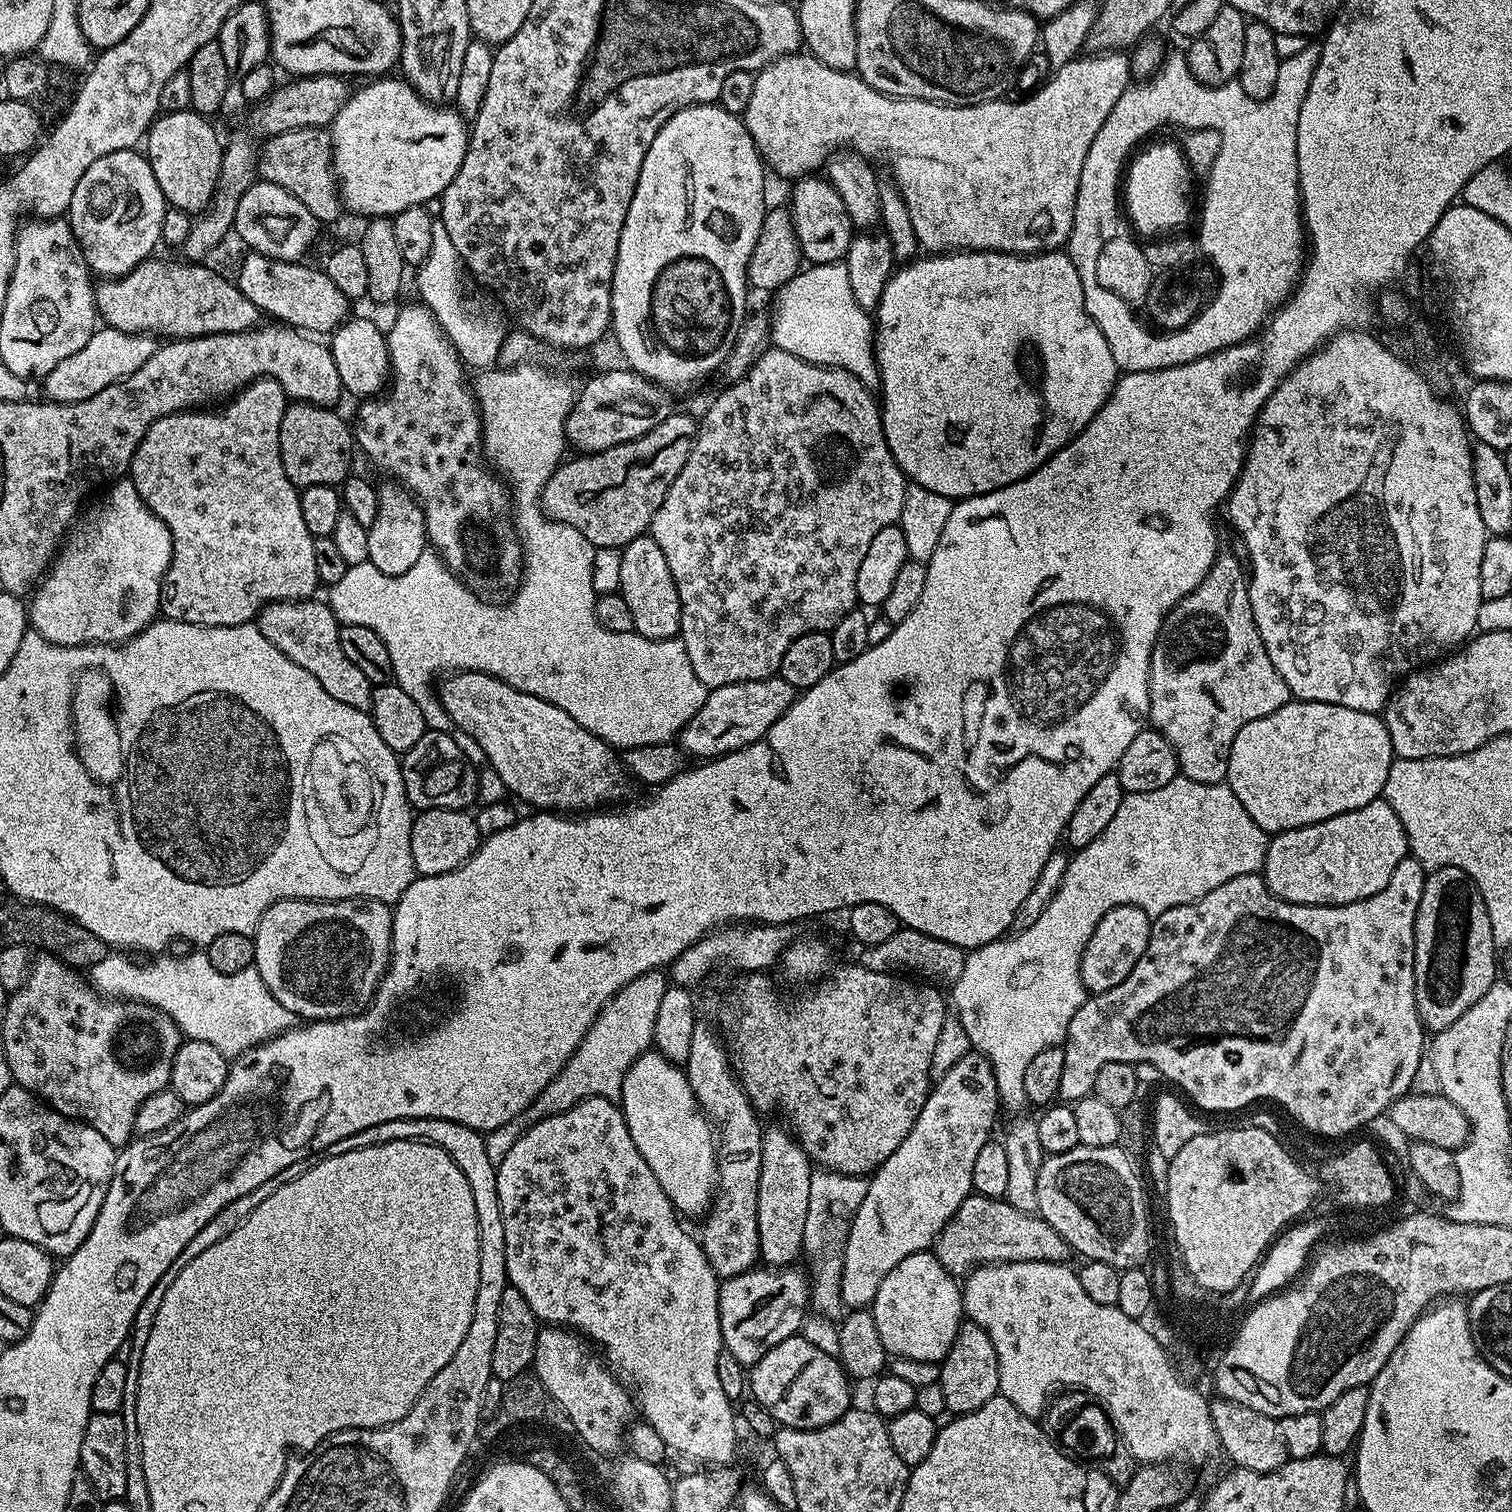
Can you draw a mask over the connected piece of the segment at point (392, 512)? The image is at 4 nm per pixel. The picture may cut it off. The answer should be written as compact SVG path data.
M399 482L387 483L379 485L378 515L374 518L374 526L368 528L368 562L382 570L382 573L392 576L406 573L421 557L428 544L428 531L415 496Z

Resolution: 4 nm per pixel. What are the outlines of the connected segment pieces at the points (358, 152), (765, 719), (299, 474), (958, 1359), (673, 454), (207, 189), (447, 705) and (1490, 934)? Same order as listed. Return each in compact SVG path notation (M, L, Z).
M376 78L365 88L349 95L330 125L332 171L338 181L343 207L363 218L391 218L410 206L424 206L443 196L446 186L462 166L468 149L469 125L452 106L433 104L424 99L403 78Z
M778 674L767 680L734 682L730 686L718 686L709 691L706 702L686 722L680 731L678 744L689 757L715 758L728 752L737 752L764 737L764 732L782 718L784 711L792 705L798 695L797 689L790 686Z
M299 402L289 403L288 409L284 411L284 417L278 430L278 442L282 454L282 466L286 470L286 478L297 490L303 490L310 486L333 486L343 485L348 479L352 468L352 448L354 452L354 432L342 417L336 413L335 407L323 408L313 404L301 404Z
M971 1322L961 1323L950 1350L940 1364L939 1383L942 1386L942 1395L946 1398L948 1412L952 1414L978 1410L999 1393L998 1354L994 1350L990 1334L986 1334L982 1326Z
M673 414L654 426L654 430L642 434L642 438L610 446L610 450L577 455L577 460L565 459L554 474L550 474L540 495L544 515L566 526L574 526L574 530L582 533L595 549L625 548L634 542L634 538L645 535L651 529L654 514L658 514L658 506L662 506L662 498L666 498L666 490L674 486L674 478L678 478L682 466L686 466L697 431L697 417Z
M168 110L157 115L146 137L146 155L162 186L165 201L189 214L199 214L208 207L216 192L222 162L222 139L212 129L213 121L191 110Z
M454 672L445 675L438 684L438 695L446 714L450 714L453 725L461 728L466 735L488 755L496 776L517 796L536 810L559 810L564 814L580 814L585 810L596 810L607 800L625 799L624 787L630 784L623 759L617 749L602 738L590 734L566 710L558 710L534 694L526 694L489 672Z
M1446 866L1431 869L1424 877L1422 902L1418 906L1414 926L1414 982L1416 1005L1420 1021L1429 1033L1446 1030L1450 1022L1462 1018L1470 1006L1498 979L1498 946L1494 942L1494 930L1490 926L1490 914L1486 914L1486 902L1477 890L1475 882L1460 868Z

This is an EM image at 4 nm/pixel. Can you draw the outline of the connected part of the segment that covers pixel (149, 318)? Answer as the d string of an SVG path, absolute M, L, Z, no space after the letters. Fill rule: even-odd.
M146 259L126 275L104 278L95 285L96 310L107 327L146 332L157 338L191 338L244 332L261 323L258 306L229 277L227 280L222 273L207 268L207 263L175 264L172 260L156 259Z

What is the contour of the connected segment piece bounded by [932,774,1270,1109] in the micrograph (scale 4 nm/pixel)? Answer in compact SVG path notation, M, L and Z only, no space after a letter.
M1178 774L1170 782L1166 782L1166 786L1161 786L1158 790L1127 793L1122 806L1118 806L1117 812L1114 813L1114 818L1110 818L1110 826L1106 826L1106 830L1102 830L1102 834L1098 834L1098 838L1094 838L1094 842L1090 842L1084 848L1071 853L1068 865L1066 866L1066 874L1062 878L1062 882L1050 902L1050 906L1046 906L1046 910L1042 910L1042 915L1031 926L1019 929L1015 933L1017 935L1016 940L1012 937L1012 934L1008 934L999 940L990 942L986 946L971 949L965 955L965 966L962 967L962 974L950 988L952 990L950 1004L951 1007L952 1004L956 1007L956 1016L960 1019L961 1025L958 1021L952 1020L952 1018L945 1019L944 1025L942 1026L942 1034L938 1038L938 1046L934 1046L932 1076L936 1078L944 1076L950 1070L950 1066L954 1066L954 1062L958 1062L967 1052L975 1049L981 1056L987 1056L992 1064L994 1076L998 1082L998 1090L1000 1091L1001 1105L1005 1109L1007 1107L1025 1107L1028 1104L1028 1099L1022 1090L1022 1074L1026 1074L1026 1066L1030 1066L1030 1061L1038 1054L1042 1054L1042 1050L1063 1045L1064 1037L1068 1035L1070 1018L1074 1018L1074 1014L1078 1014L1078 1010L1084 1005L1086 993L1084 983L1082 982L1082 974L1080 973L1080 963L1082 962L1082 954L1086 950L1086 942L1090 938L1094 926L1098 926L1102 914L1106 914L1114 906L1133 904L1142 910L1146 910L1149 916L1155 918L1174 906L1189 904L1206 894L1210 894L1210 890L1218 890L1218 886L1222 886L1222 882L1230 882L1230 878L1255 876L1263 869L1269 839L1269 833L1264 832L1262 826L1258 826L1258 822L1254 822L1254 818L1250 818L1250 814L1246 814L1246 806L1242 806L1242 802L1238 802L1234 790L1228 787L1227 783L1203 784L1202 782L1194 782L1190 778Z

